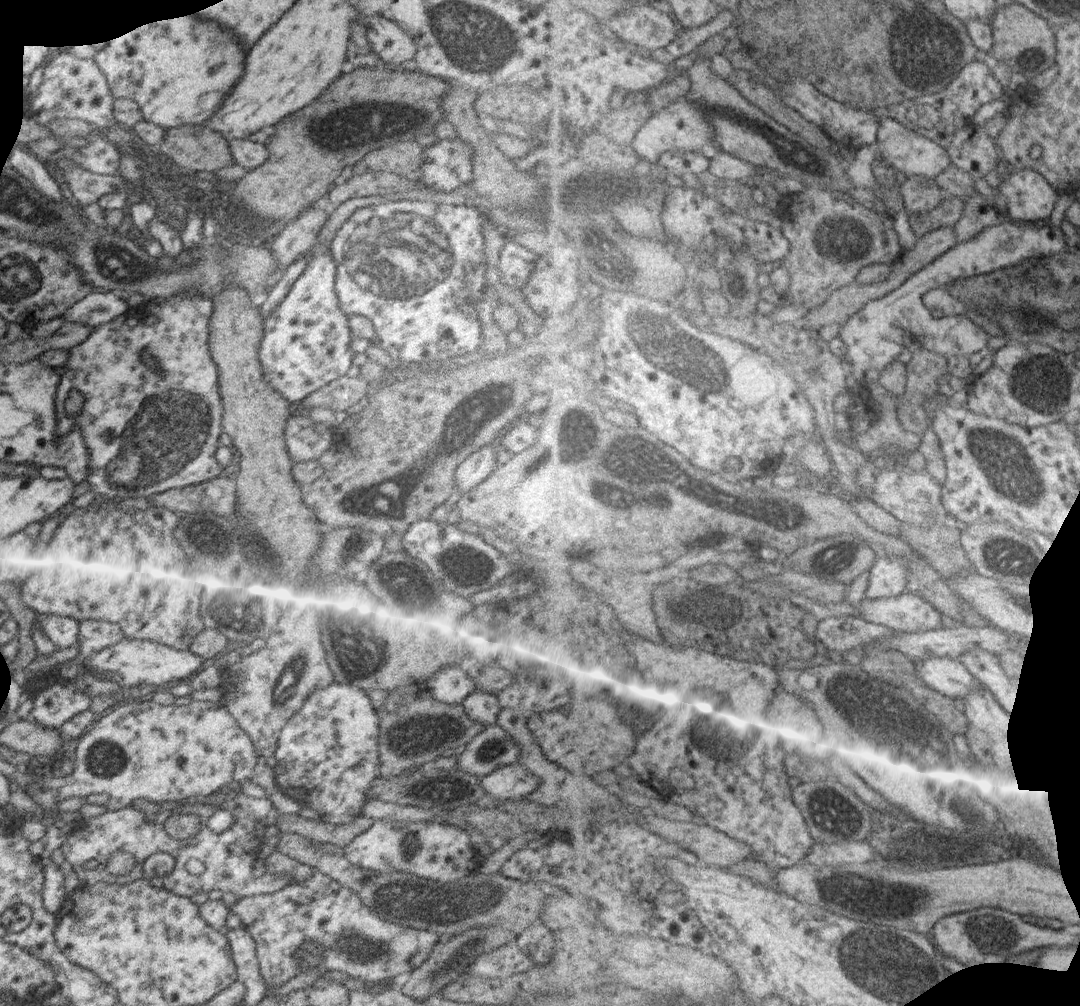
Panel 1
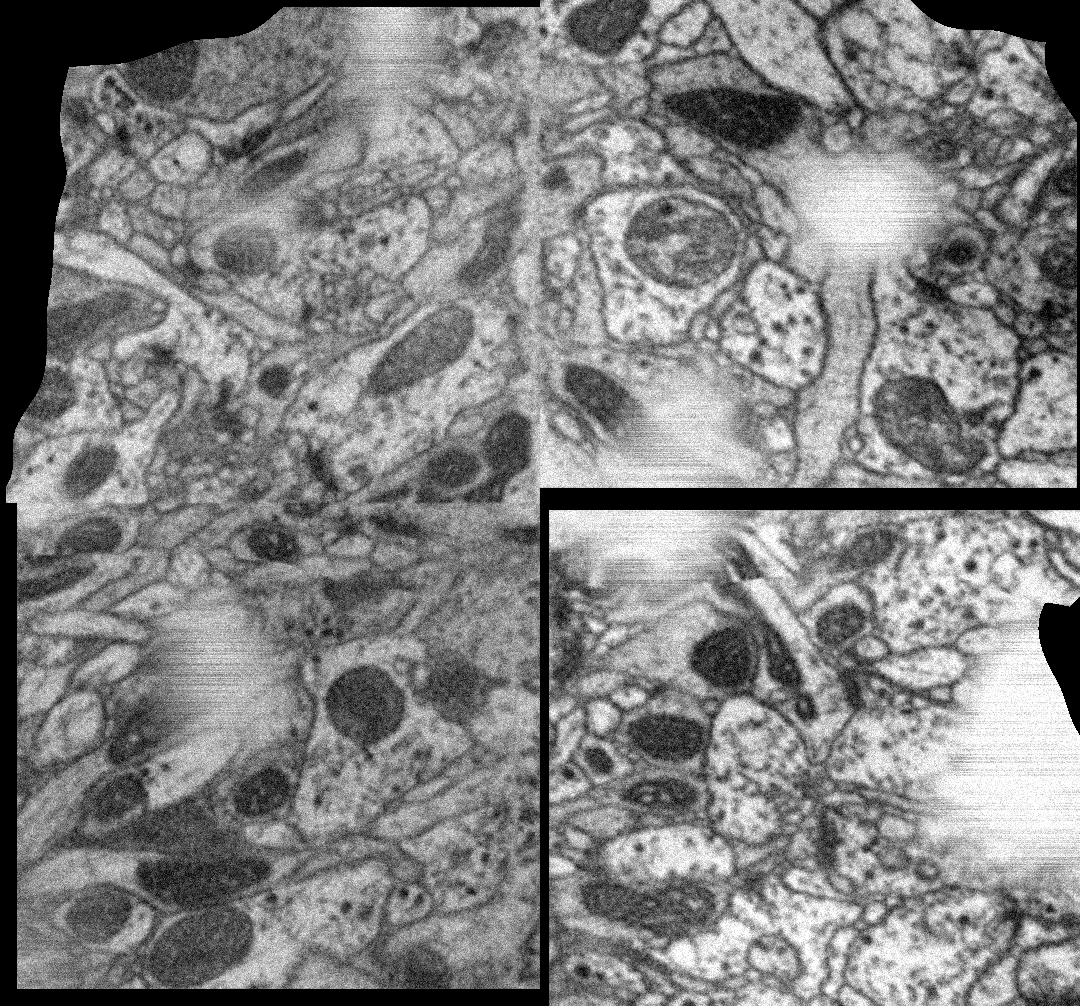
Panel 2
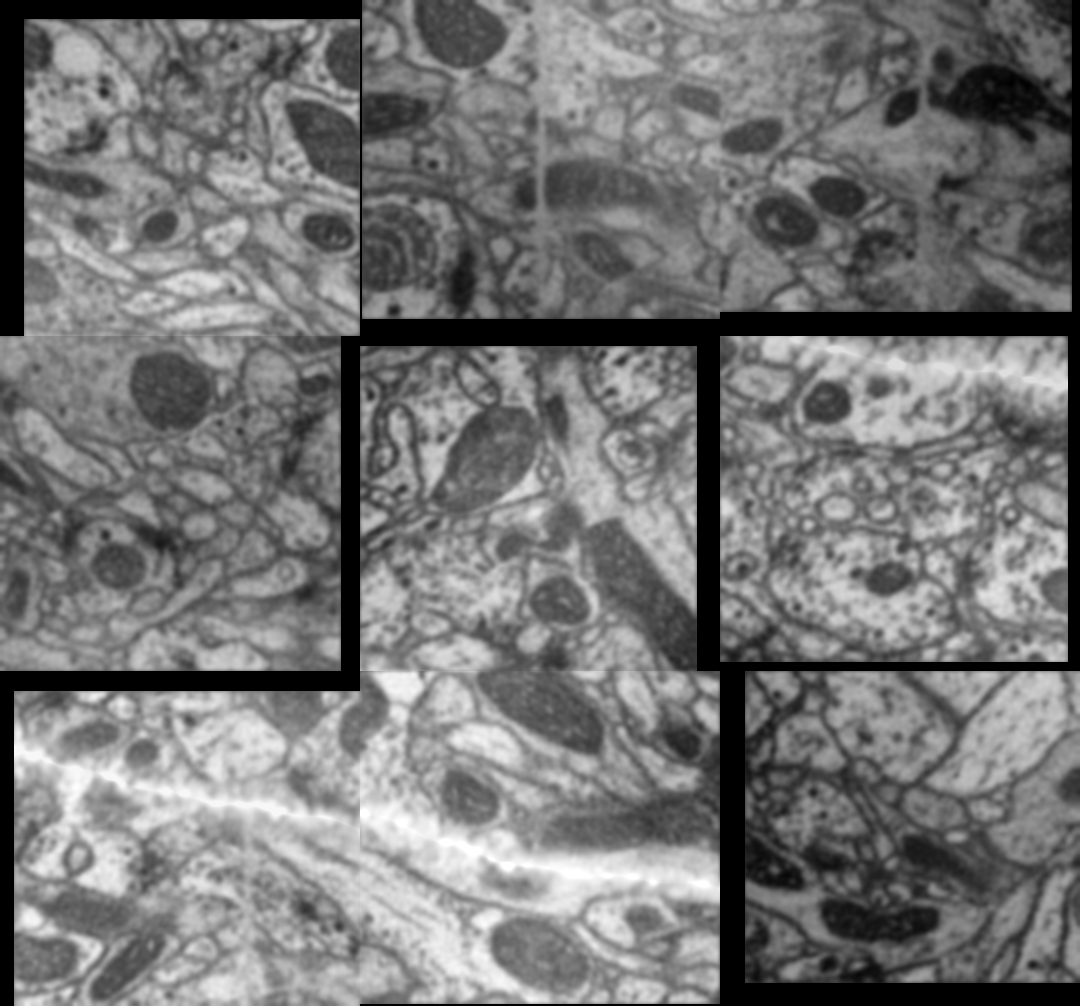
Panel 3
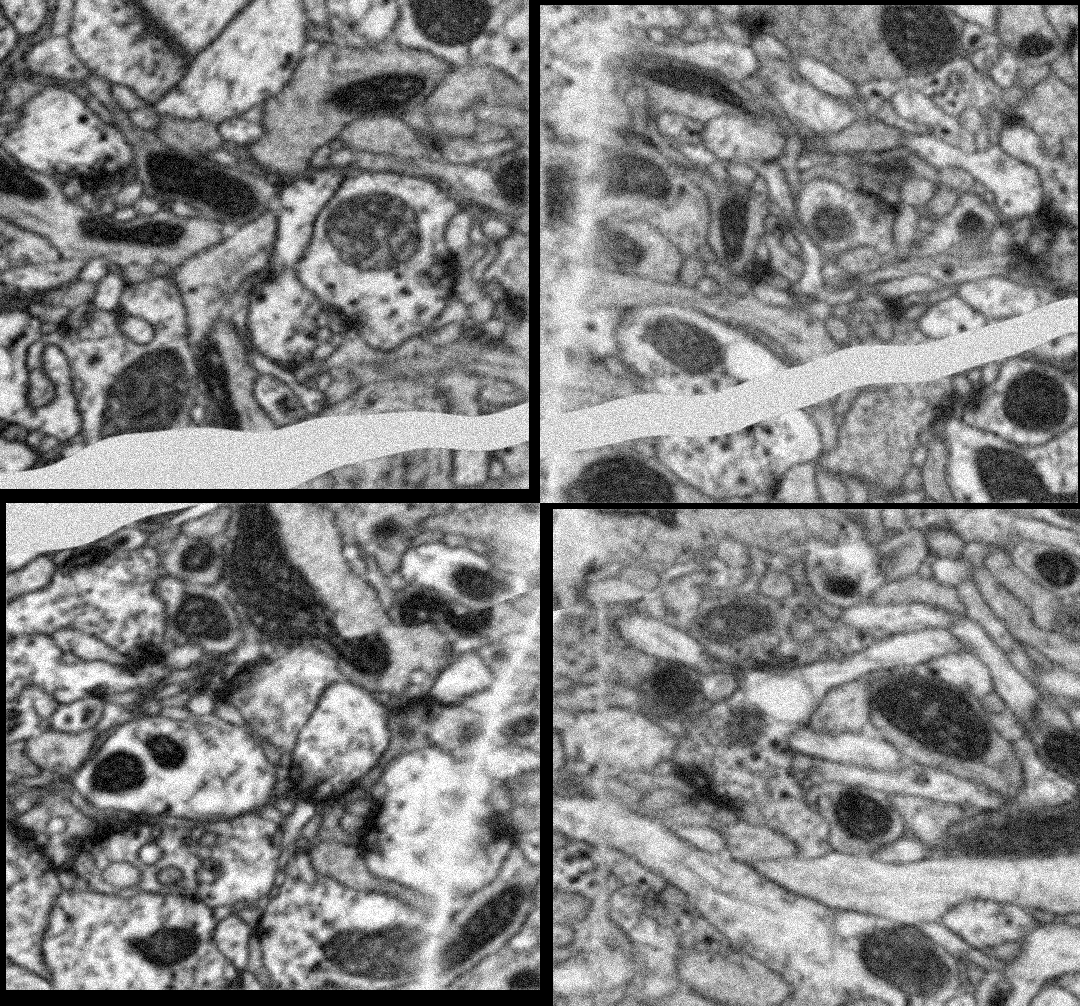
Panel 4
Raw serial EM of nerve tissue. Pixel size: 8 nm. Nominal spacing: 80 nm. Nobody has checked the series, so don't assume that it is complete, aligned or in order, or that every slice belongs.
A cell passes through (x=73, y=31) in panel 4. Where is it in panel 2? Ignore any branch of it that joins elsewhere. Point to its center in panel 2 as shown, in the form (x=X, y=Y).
(x=899, y=49)

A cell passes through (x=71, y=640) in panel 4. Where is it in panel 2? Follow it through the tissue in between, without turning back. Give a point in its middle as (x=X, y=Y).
(x=986, y=641)

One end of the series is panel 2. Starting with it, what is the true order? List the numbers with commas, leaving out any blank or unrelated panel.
2, 1, 3, 4

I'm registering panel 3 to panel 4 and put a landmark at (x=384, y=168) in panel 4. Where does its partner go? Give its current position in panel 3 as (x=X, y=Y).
(x=393, y=186)

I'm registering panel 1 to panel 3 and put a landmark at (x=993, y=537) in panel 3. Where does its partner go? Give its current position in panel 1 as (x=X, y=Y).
(x=269, y=891)

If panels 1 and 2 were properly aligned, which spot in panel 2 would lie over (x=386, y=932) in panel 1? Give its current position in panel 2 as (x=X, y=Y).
(x=699, y=935)

